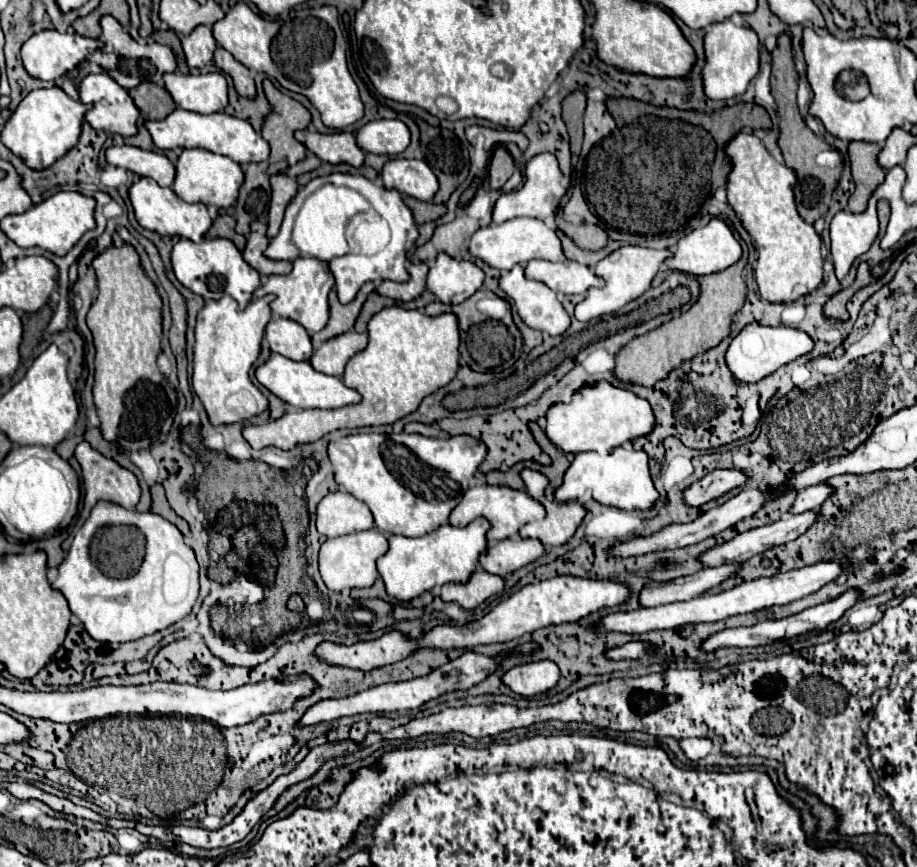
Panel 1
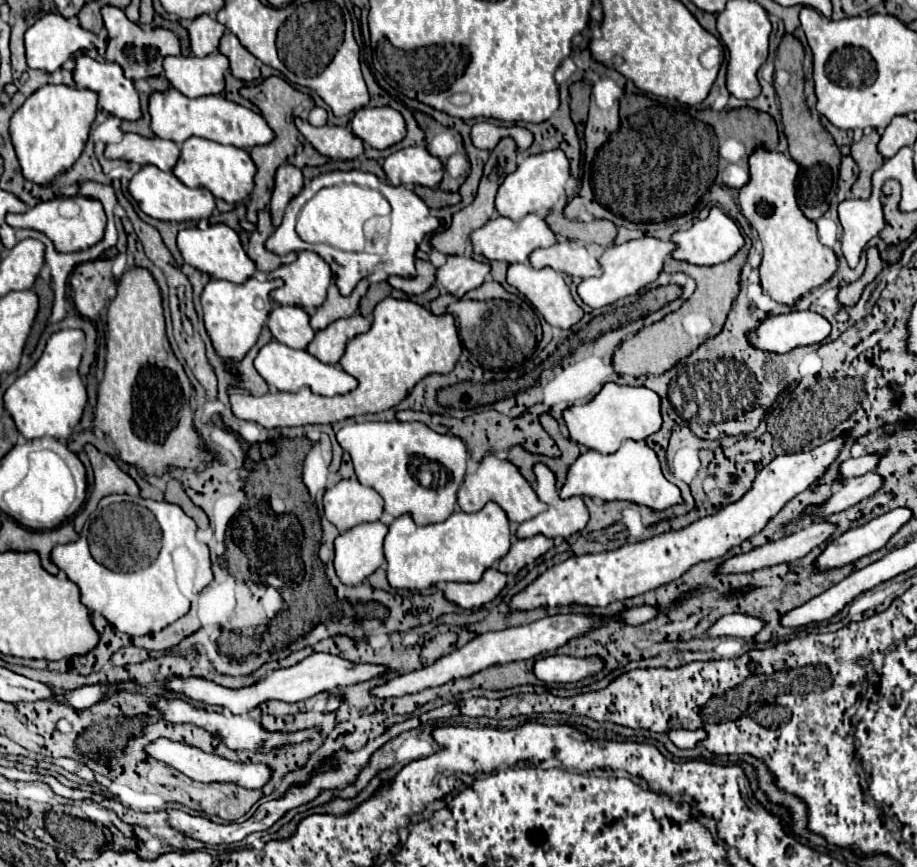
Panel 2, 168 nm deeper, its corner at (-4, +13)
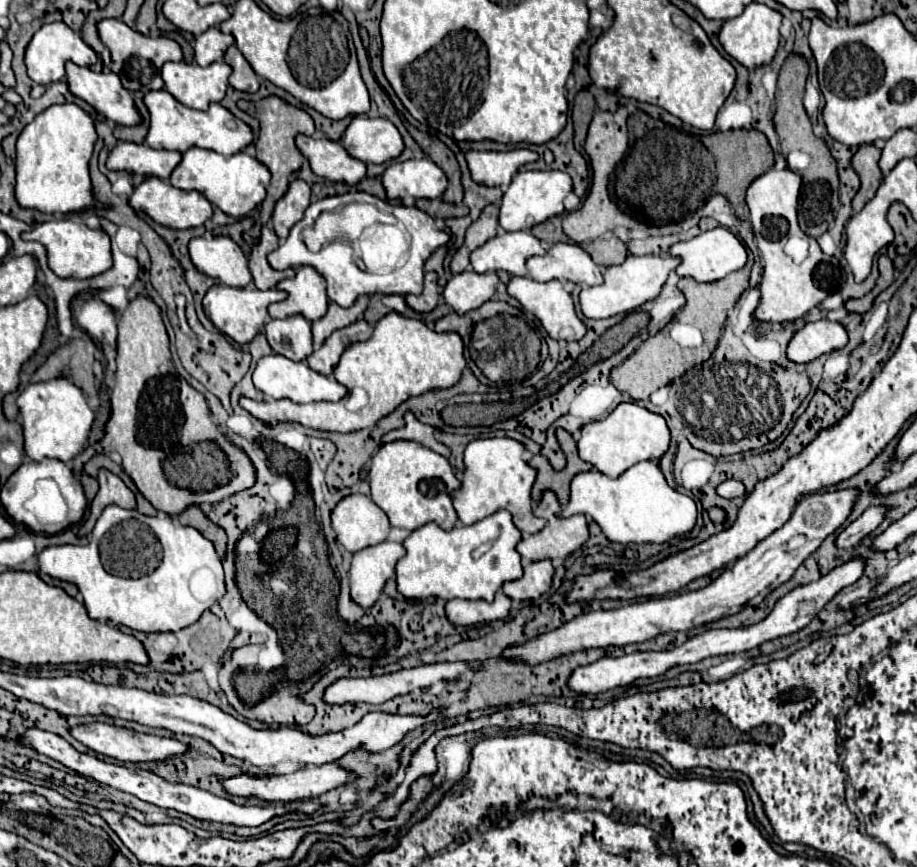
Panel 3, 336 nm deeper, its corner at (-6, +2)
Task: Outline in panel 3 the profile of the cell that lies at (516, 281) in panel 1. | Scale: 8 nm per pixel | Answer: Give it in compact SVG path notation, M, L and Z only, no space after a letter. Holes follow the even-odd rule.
M514 276L508 284L508 294L516 298L528 312L532 312L544 326L544 330L550 334L554 340L580 340L586 334L586 326L574 312L574 304L570 294L564 290L560 280L550 280L550 282L536 282L532 278L518 278Z

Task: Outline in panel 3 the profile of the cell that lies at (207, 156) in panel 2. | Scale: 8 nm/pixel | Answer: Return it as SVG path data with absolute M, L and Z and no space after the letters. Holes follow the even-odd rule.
M188 148L182 154L182 162L174 168L170 184L180 190L198 190L224 214L242 218L252 208L256 208L266 198L266 186L270 182L270 170L246 152L238 152L230 158L224 158L218 152L204 148Z

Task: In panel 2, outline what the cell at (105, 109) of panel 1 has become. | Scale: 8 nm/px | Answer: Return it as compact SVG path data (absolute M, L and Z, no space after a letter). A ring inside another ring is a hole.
M86 55L76 59L74 81L80 89L98 93L98 105L118 119L140 119L140 97L130 79L124 77L122 67L112 61L96 61Z

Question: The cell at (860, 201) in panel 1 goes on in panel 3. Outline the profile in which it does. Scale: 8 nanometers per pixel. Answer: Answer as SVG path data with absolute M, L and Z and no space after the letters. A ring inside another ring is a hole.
M872 144L860 146L852 158L852 168L860 176L860 182L862 182L858 194L852 200L854 212L860 212L866 206L866 202L874 198L874 194L882 182L882 172L878 168L878 160L880 160L880 148L876 148Z

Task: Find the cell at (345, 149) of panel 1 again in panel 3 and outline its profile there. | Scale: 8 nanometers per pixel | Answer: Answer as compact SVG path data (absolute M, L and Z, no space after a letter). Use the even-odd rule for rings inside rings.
M298 134L296 146L310 162L312 172L316 176L328 178L332 182L344 182L348 186L356 186L366 174L366 166L360 160L352 158L340 146L340 142L332 142L328 138L314 140L304 134Z

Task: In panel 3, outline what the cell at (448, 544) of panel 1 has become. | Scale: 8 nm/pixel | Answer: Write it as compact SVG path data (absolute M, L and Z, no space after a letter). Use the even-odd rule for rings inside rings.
M500 510L472 526L454 526L450 530L440 528L438 524L426 524L418 530L414 530L406 540L406 556L398 560L396 564L396 582L398 582L398 592L404 598L410 600L422 600L428 596L436 596L442 600L452 600L452 598L464 598L464 600L492 600L494 594L502 588L504 582L518 580L522 576L522 558L516 552L516 544L522 540L520 530L514 526L510 512Z

